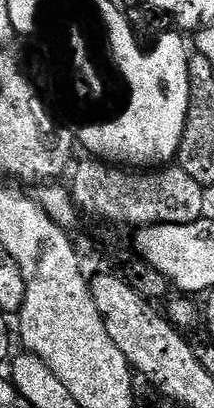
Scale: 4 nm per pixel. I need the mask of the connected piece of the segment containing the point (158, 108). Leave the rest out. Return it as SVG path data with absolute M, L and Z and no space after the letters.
M167 29L166 39L162 39L162 47L158 47L158 51L150 55L150 59L142 59L142 63L130 63L130 67L126 67L126 75L130 75L130 83L134 83L134 103L130 103L126 119L83 126L84 129L79 133L78 139L82 142L84 150L94 154L91 156L95 160L105 161L111 165L125 165L130 169L154 169L159 165L169 164L177 156L190 104L188 65L191 52L188 50L187 40L185 43L181 37L183 38L177 30Z

